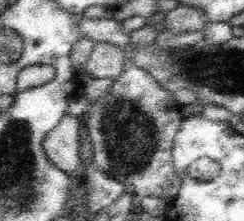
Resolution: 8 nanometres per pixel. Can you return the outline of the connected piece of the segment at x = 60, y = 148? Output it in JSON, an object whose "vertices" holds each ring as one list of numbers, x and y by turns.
{"vertices":[[66,113,59,124,47,133,42,143,45,155,53,166,72,177,75,170,81,172,81,168,77,168,81,166,77,117]]}

